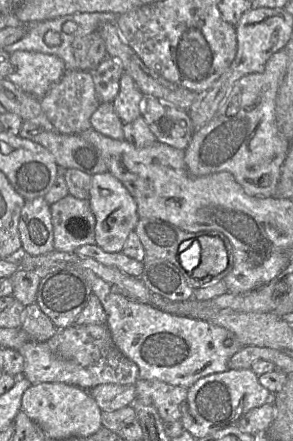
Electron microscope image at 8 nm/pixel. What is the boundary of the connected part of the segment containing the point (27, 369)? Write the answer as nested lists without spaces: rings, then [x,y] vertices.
[[[106,324],[72,325],[47,341],[31,340],[17,351],[24,358],[22,376],[32,384],[57,382],[90,390],[106,383],[135,385],[139,380],[139,367],[118,349]]]

